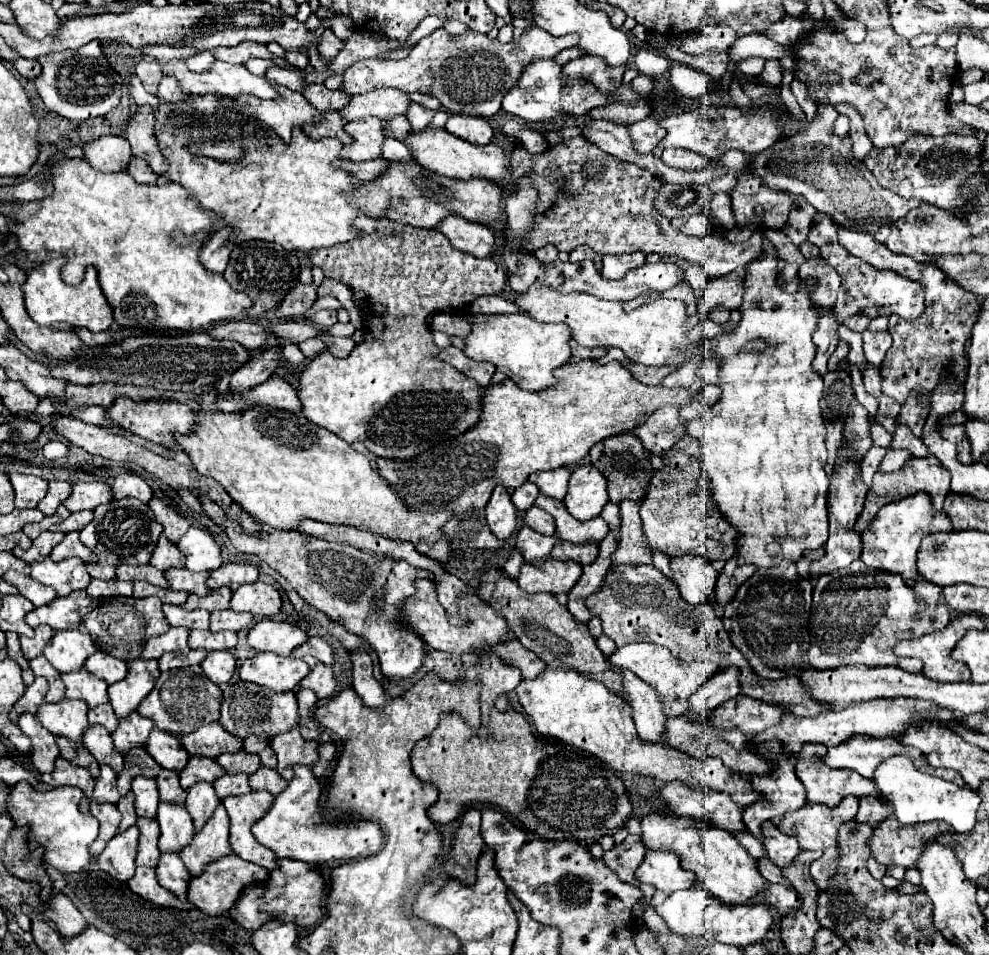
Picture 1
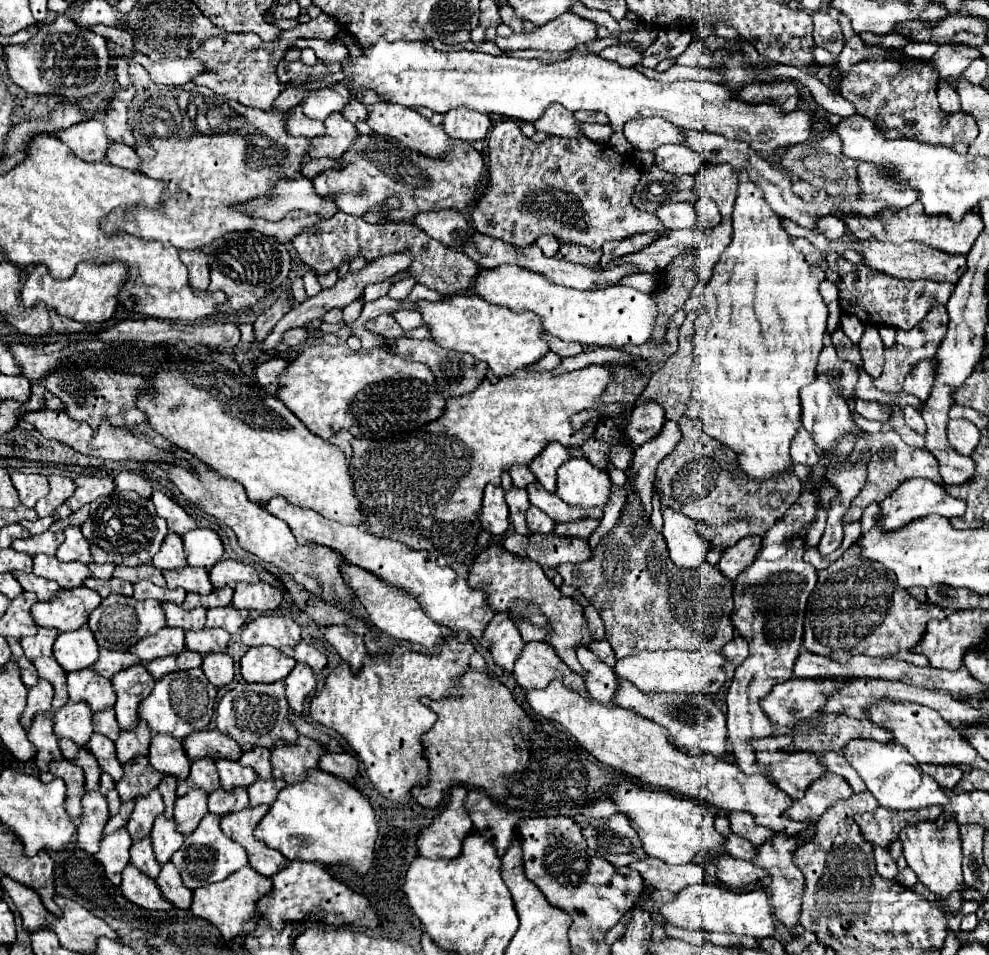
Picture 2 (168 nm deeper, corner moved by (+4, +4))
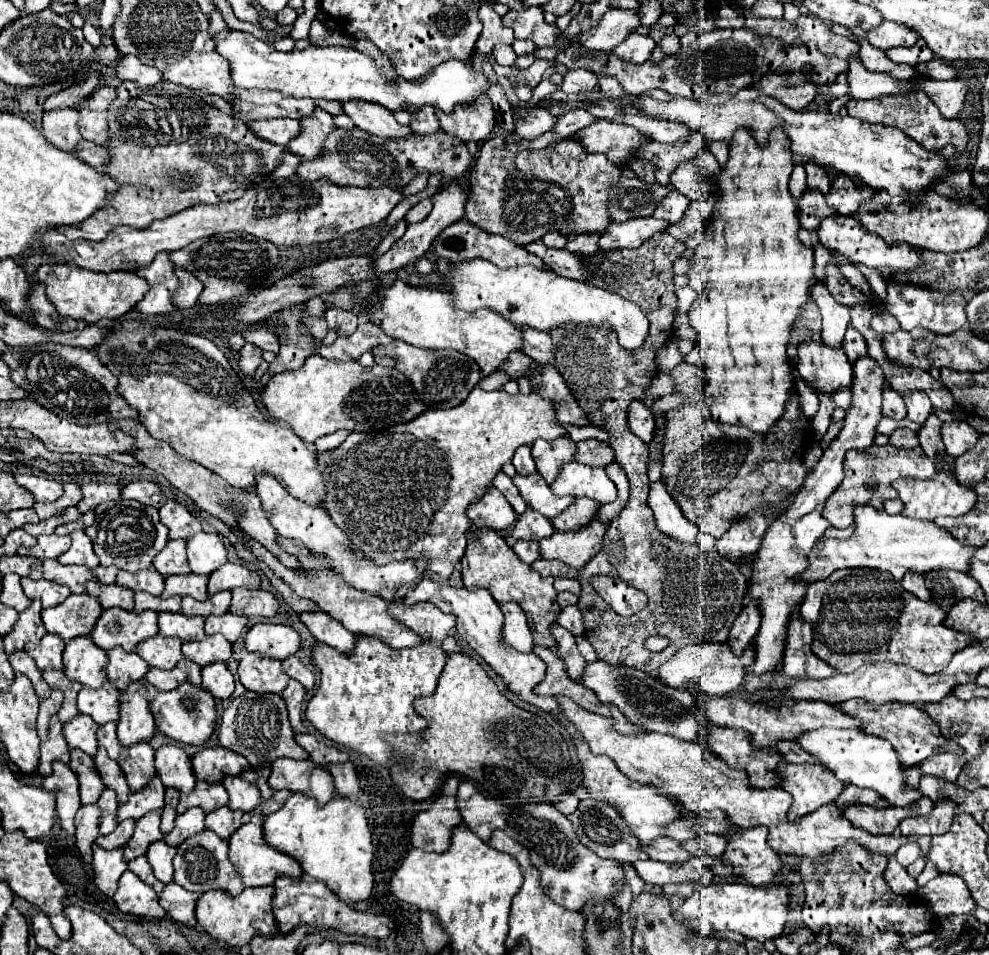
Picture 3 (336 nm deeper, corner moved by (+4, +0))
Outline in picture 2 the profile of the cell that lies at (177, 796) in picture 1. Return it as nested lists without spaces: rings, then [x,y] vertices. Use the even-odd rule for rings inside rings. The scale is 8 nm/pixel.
[[[162,776],[162,782],[158,786],[158,792],[166,804],[166,810],[164,810],[164,816],[166,818],[172,818],[172,812],[174,812],[174,802],[176,802],[176,786],[178,786],[178,780],[174,776]]]

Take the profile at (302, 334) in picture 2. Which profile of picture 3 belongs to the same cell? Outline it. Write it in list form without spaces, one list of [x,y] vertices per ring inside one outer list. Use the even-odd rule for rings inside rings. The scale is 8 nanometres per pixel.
[[[258,328],[258,330],[246,330],[246,332],[242,332],[242,334],[244,334],[246,342],[252,342],[252,344],[256,344],[256,346],[262,348],[262,350],[278,352],[278,348],[280,348],[278,336],[276,336],[274,332],[270,332],[270,330]]]

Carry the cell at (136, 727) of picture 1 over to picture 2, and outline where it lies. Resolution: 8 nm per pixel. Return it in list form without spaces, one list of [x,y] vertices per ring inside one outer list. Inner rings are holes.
[[[144,720],[134,730],[120,732],[116,740],[116,756],[118,762],[124,766],[136,756],[148,756],[148,746],[150,746],[150,730]]]

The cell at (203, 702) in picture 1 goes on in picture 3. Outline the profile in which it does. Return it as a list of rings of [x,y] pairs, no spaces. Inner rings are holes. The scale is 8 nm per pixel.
[[[182,684],[182,688],[174,688],[170,692],[158,692],[150,704],[150,710],[156,720],[156,730],[182,744],[204,744],[216,726],[214,696],[194,684]]]

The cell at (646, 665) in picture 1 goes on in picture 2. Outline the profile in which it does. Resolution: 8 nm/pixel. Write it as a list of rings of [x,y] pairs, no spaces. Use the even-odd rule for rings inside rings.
[[[656,650],[656,652],[636,652],[634,656],[618,660],[614,672],[620,678],[630,680],[642,692],[698,692],[708,696],[728,686],[724,662],[726,656],[722,652]]]

